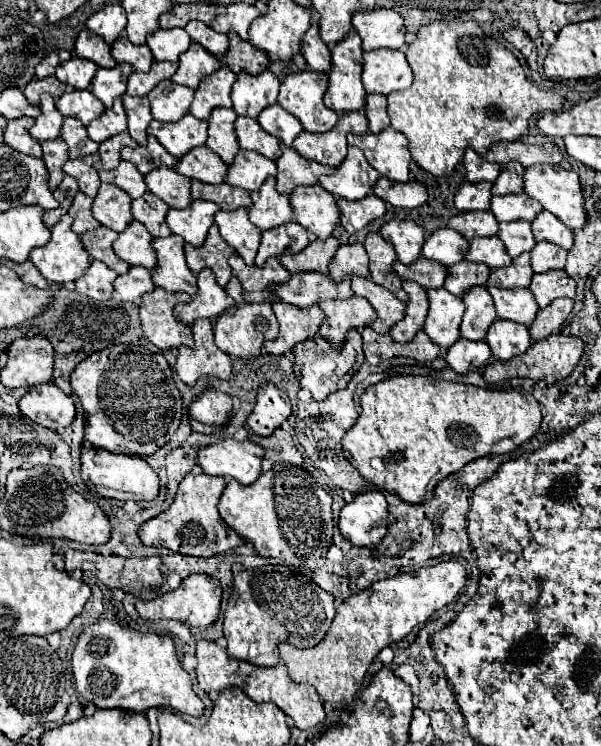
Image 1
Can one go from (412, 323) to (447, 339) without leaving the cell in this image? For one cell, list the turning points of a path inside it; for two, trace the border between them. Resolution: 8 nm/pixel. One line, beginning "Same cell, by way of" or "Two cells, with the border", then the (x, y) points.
Two cells, with the border (423, 330), (424, 323), (427, 319), (429, 311), (427, 290)

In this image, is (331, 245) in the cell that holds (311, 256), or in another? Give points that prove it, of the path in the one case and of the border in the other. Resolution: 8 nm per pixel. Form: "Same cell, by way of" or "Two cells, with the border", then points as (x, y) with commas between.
Same cell, by way of (322, 255)

